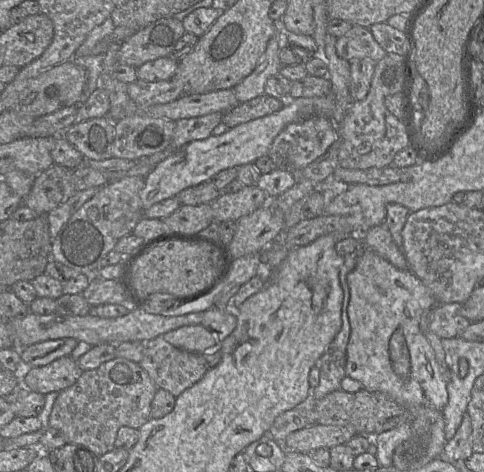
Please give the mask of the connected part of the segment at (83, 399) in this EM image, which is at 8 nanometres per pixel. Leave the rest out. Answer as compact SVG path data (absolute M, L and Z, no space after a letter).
M116 357L96 369L83 371L72 386L59 392L48 426L61 431L67 443L81 445L103 456L115 448L119 428L139 429L151 418L151 404L157 390L138 363Z

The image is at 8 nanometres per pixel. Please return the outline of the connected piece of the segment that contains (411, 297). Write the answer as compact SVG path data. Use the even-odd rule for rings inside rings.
M366 248L346 278L350 289L350 337L347 345L346 376L362 383L363 388L368 391L388 394L411 412L419 406L432 406L443 411L448 401L446 377L432 346L420 330L421 316L437 305L432 293L412 271L400 270Z

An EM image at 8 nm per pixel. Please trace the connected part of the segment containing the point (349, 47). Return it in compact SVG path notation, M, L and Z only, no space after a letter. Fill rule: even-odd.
M354 25L345 35L337 38L336 51L341 58L348 61L370 58L378 62L387 55L370 29L359 25Z

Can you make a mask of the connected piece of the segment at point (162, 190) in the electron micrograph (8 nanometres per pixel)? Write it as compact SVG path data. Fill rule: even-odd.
M333 92L321 97L288 99L285 105L275 113L239 124L222 135L211 135L206 139L190 142L159 162L146 176L144 187L140 191L143 215L144 211L152 205L168 198L177 197L183 190L209 181L224 169L254 163L257 158L268 155L275 137L288 124L300 122L316 115L332 119L335 108L336 96Z

